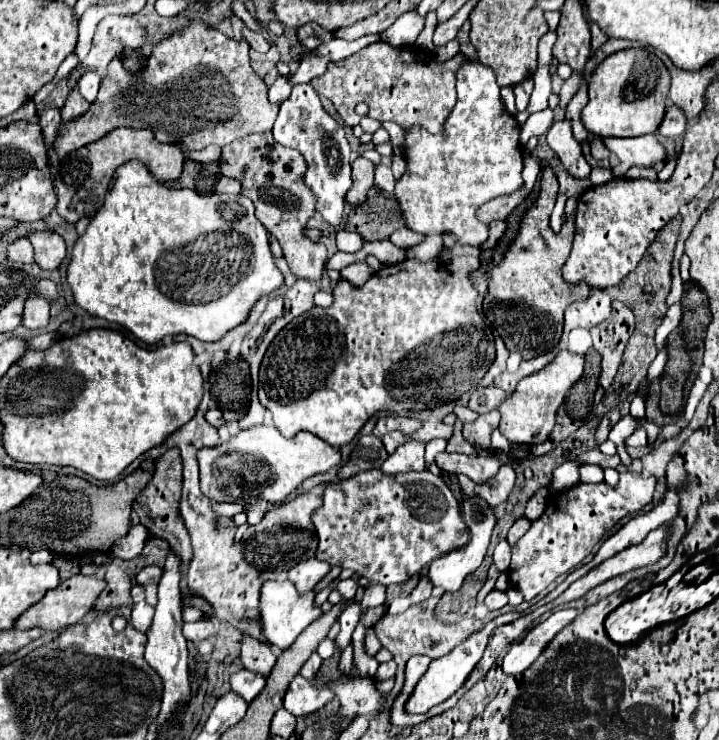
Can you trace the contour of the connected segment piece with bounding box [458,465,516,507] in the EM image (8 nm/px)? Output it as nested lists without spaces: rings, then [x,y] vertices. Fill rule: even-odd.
[[[502,465],[500,471],[488,479],[486,483],[476,483],[466,475],[458,475],[460,487],[464,491],[464,495],[478,495],[482,499],[486,499],[492,507],[504,503],[510,495],[510,491],[516,485],[516,473],[512,469],[512,465]]]

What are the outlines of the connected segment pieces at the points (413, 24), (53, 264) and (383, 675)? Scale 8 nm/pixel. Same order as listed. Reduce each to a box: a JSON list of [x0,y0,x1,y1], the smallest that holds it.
[[382,11,425,47],[28,231,66,269],[376,661,396,681]]

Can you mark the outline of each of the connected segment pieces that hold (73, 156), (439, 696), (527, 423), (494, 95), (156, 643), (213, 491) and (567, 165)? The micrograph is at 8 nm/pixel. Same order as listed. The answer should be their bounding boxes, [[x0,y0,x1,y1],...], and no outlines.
[[54,127,184,223],[406,615,506,713],[498,351,584,445],[394,59,522,263],[146,551,190,723],[198,425,340,503],[548,121,590,179]]

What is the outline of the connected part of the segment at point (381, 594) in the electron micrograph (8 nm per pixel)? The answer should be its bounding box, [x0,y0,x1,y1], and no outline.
[360,583,386,607]

